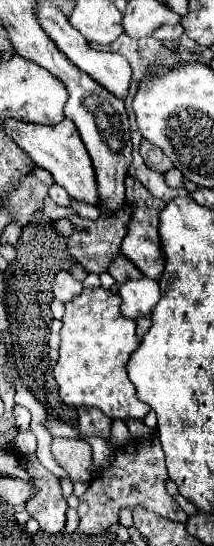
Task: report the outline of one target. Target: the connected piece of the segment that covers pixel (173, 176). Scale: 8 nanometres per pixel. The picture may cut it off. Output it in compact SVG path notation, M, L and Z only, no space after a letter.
M169 169L165 175L165 183L171 187L171 189L183 189L185 187L185 179L181 177L181 173L177 169Z

